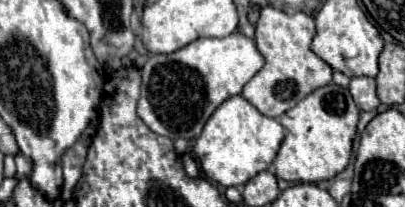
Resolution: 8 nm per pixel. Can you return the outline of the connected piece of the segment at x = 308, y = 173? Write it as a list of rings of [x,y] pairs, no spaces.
[[[334,83],[312,91],[296,107],[280,117],[286,137],[274,159],[276,177],[294,183],[316,183],[332,179],[346,169],[352,155],[352,139],[356,135],[360,109],[348,89]]]

